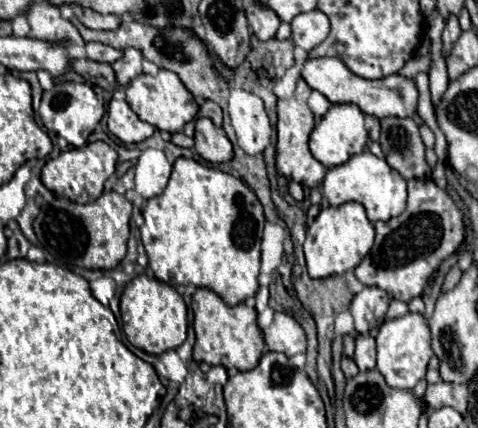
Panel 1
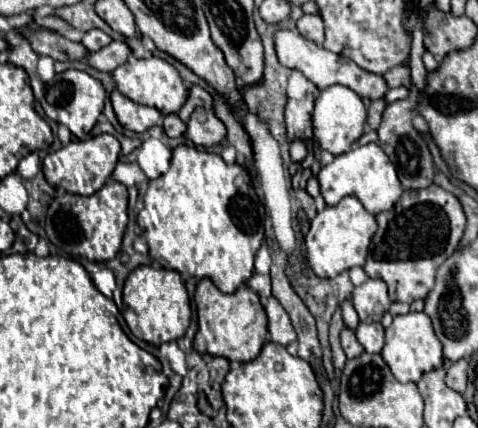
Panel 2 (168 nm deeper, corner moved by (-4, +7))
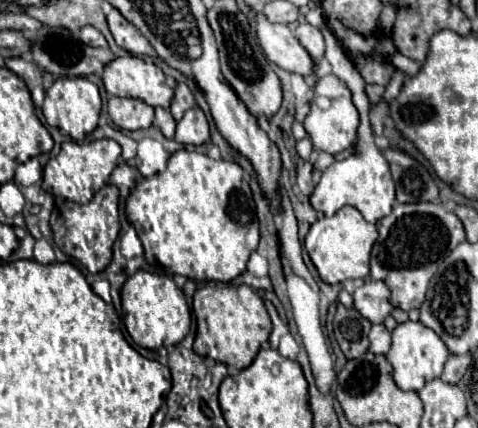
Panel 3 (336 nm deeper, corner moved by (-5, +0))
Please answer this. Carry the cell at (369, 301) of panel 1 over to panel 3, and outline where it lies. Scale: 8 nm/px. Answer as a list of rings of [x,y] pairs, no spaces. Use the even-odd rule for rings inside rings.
[[[365,281],[363,287],[355,289],[353,301],[355,309],[371,323],[383,323],[385,317],[393,311],[393,305],[389,301],[389,289],[381,281]]]

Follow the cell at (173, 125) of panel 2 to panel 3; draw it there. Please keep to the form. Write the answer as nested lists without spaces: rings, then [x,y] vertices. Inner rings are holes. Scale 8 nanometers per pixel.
[[[157,107],[155,109],[155,125],[161,129],[161,133],[167,139],[173,139],[173,135],[175,135],[175,119],[173,119],[171,111]]]

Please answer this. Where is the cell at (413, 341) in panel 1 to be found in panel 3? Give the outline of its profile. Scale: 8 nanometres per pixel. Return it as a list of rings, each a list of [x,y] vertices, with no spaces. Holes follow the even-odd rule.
[[[407,321],[407,323],[397,325],[391,335],[393,335],[393,345],[387,353],[387,361],[393,365],[393,379],[399,389],[419,391],[427,381],[431,381],[443,373],[443,365],[449,357],[449,351],[433,329],[429,329],[421,323]]]

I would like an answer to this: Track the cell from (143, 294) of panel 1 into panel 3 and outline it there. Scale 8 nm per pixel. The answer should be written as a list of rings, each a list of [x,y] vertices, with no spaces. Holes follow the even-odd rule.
[[[137,271],[125,281],[121,289],[121,301],[125,311],[123,321],[127,333],[137,345],[147,349],[159,349],[159,347],[177,345],[185,339],[191,325],[191,311],[183,291],[173,283],[171,277],[149,271]]]

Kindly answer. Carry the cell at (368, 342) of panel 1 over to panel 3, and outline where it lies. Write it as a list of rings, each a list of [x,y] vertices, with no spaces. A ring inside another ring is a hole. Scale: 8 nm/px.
[[[373,325],[369,331],[369,343],[369,351],[385,355],[391,347],[391,333],[385,329],[385,325]]]

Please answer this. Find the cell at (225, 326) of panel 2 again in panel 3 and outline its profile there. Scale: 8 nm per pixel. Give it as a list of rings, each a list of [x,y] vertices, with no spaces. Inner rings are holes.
[[[213,283],[203,289],[197,289],[193,297],[193,313],[197,317],[197,337],[193,349],[199,355],[203,351],[205,355],[211,355],[215,361],[235,369],[249,367],[261,343],[267,341],[271,333],[269,313],[257,291],[253,291],[247,285],[235,287],[235,285]]]

